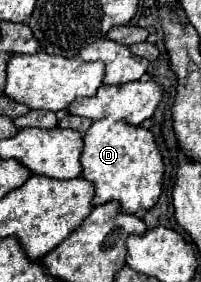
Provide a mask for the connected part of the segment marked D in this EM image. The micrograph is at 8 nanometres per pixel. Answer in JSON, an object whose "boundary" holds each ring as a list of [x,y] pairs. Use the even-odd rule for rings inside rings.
{"boundary":[[[110,117],[94,121],[84,133],[82,177],[96,187],[94,205],[120,201],[122,211],[138,213],[154,207],[164,185],[164,159],[156,137],[142,125],[128,125],[126,121],[112,121]]]}

